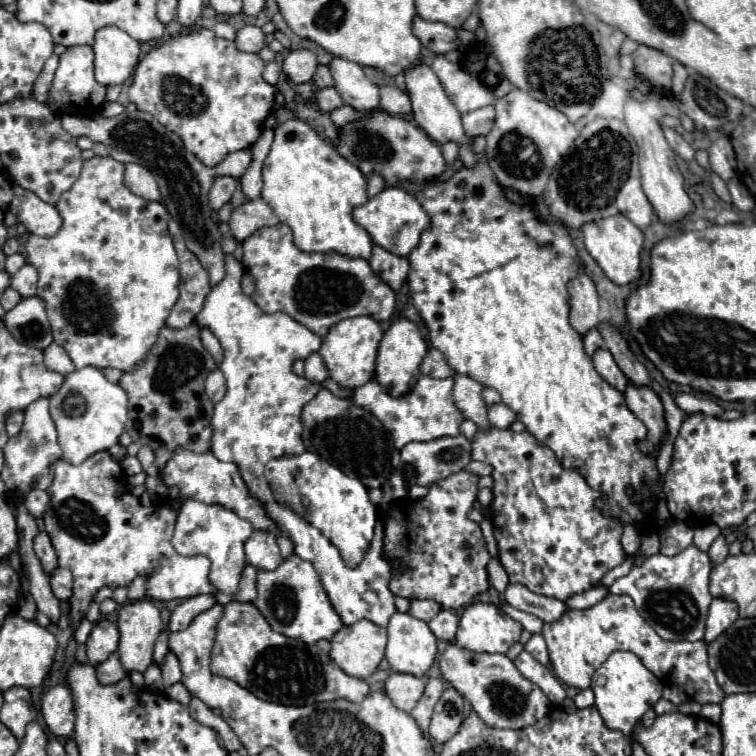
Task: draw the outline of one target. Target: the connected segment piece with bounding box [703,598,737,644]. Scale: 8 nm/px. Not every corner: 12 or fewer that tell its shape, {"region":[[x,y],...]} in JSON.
{"region":[[715,598],[705,642],[713,642],[737,620],[735,602]]}

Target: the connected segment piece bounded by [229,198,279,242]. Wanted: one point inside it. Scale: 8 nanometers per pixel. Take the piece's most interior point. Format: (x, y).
(255, 214)

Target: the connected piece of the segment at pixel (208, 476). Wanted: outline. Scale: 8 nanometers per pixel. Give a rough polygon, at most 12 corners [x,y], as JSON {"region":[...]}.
{"region":[[149,446],[143,470],[183,498],[221,504],[253,528],[275,532],[283,558],[293,542],[265,516],[235,464],[175,450],[161,470]]}

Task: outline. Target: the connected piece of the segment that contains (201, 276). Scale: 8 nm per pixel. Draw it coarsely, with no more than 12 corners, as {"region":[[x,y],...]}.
{"region":[[169,222],[181,294],[165,324],[187,328],[211,292],[209,276]]}

